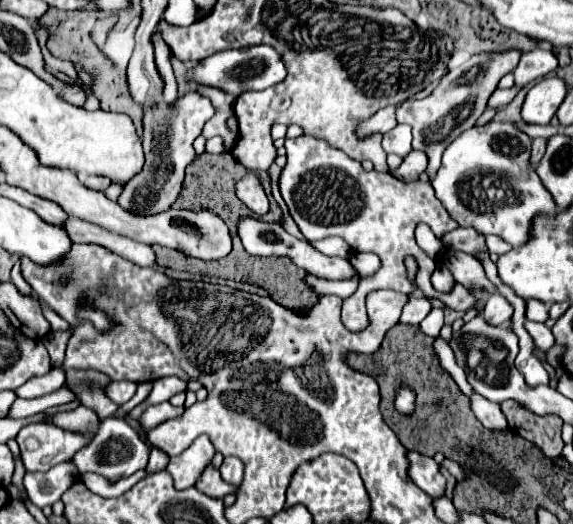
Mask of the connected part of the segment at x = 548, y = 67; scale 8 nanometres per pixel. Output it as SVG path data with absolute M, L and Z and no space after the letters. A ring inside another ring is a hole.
M533 49L527 51L515 73L515 85L529 85L531 81L545 77L547 73L551 73L553 69L557 69L557 57L551 51L543 51L543 49Z

